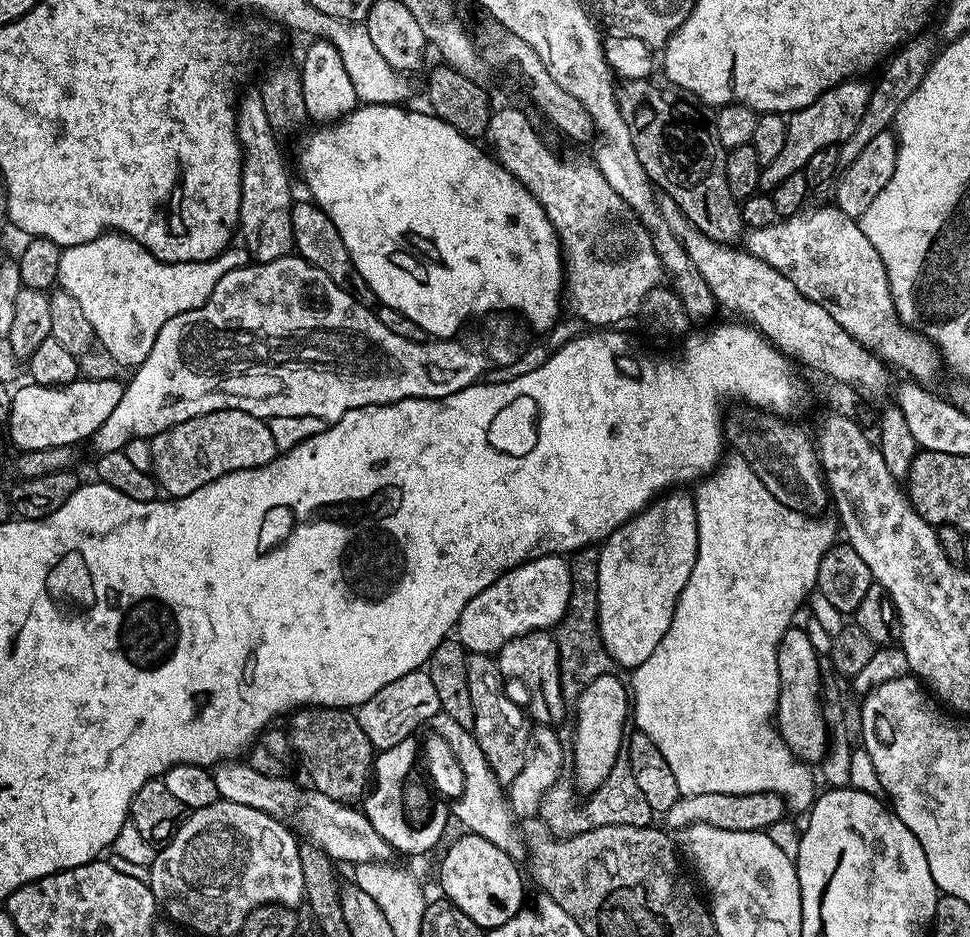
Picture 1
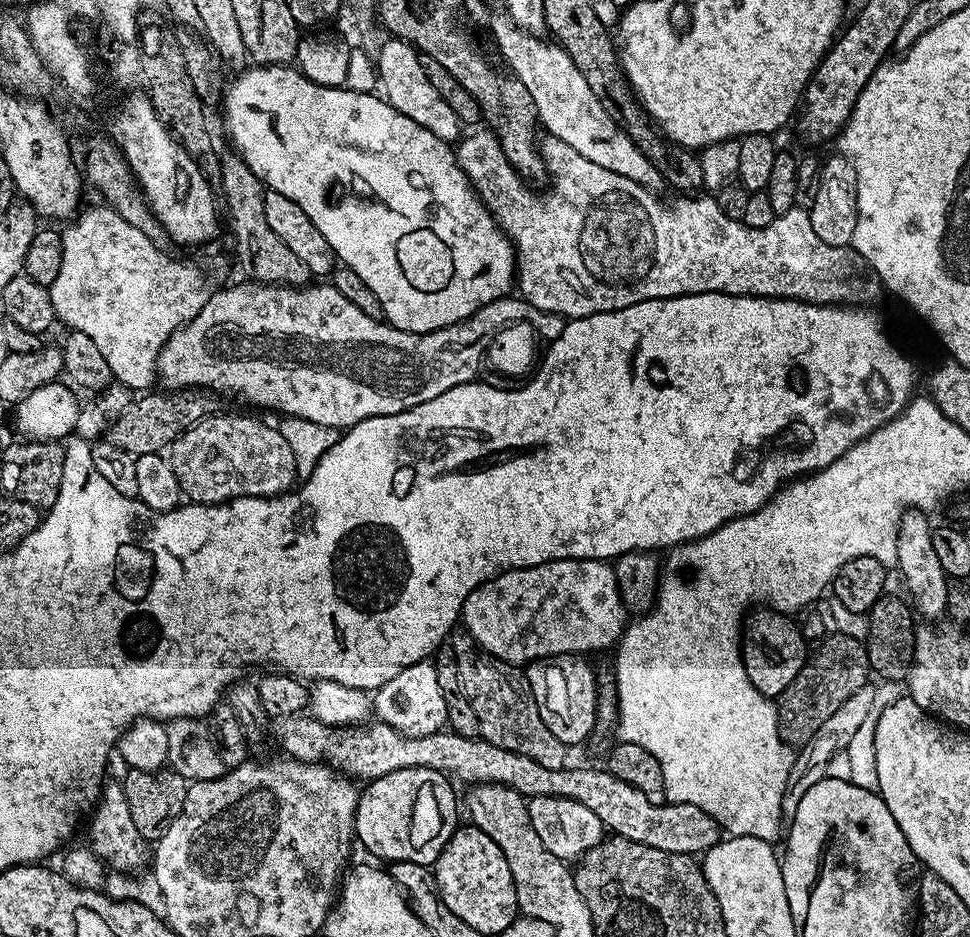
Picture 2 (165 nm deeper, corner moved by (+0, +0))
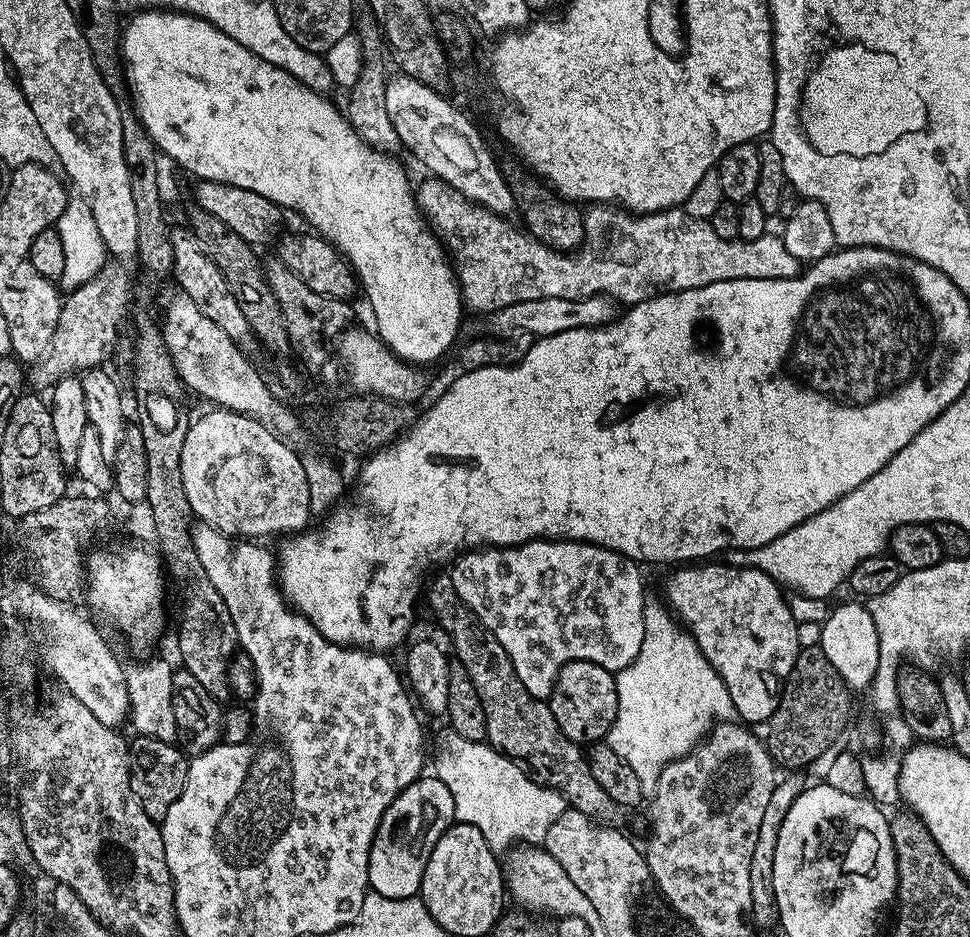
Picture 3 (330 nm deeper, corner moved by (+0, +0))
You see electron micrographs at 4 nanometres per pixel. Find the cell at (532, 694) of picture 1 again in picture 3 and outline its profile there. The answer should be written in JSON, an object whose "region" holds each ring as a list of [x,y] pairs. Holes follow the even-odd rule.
{"region":[[[570,662],[562,666],[562,670],[558,670],[558,678],[552,687],[548,705],[566,738],[581,746],[591,746],[603,741],[612,729],[612,723],[618,714],[615,675],[594,662]]]}

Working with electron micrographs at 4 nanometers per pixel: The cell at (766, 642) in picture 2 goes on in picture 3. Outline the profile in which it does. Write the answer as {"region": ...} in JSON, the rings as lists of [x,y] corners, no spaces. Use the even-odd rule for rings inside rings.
{"region":[[[692,562],[669,571],[672,573],[664,584],[663,599],[677,621],[694,638],[710,666],[714,666],[714,670],[722,678],[730,694],[733,713],[745,725],[763,725],[774,714],[779,704],[781,688],[802,647],[800,632],[796,629],[791,606],[784,601],[785,593],[781,585],[757,568],[745,568],[727,562],[716,563],[720,562]]]}

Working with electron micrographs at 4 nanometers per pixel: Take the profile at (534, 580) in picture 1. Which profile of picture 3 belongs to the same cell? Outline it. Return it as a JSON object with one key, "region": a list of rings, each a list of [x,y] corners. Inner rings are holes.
{"region":[[[527,540],[524,544],[515,544],[512,548],[493,548],[480,546],[475,550],[465,551],[455,557],[451,565],[450,575],[454,582],[454,590],[458,590],[458,598],[466,602],[468,609],[480,620],[482,627],[494,634],[494,638],[506,650],[518,678],[522,678],[522,686],[534,694],[534,698],[548,700],[552,694],[552,687],[558,678],[558,670],[575,660],[594,662],[613,674],[621,672],[634,658],[638,658],[638,650],[642,650],[642,638],[644,637],[644,580],[640,577],[641,565],[635,560],[628,560],[622,554],[618,554],[609,548],[603,548],[597,544],[583,544],[581,540]]]}

